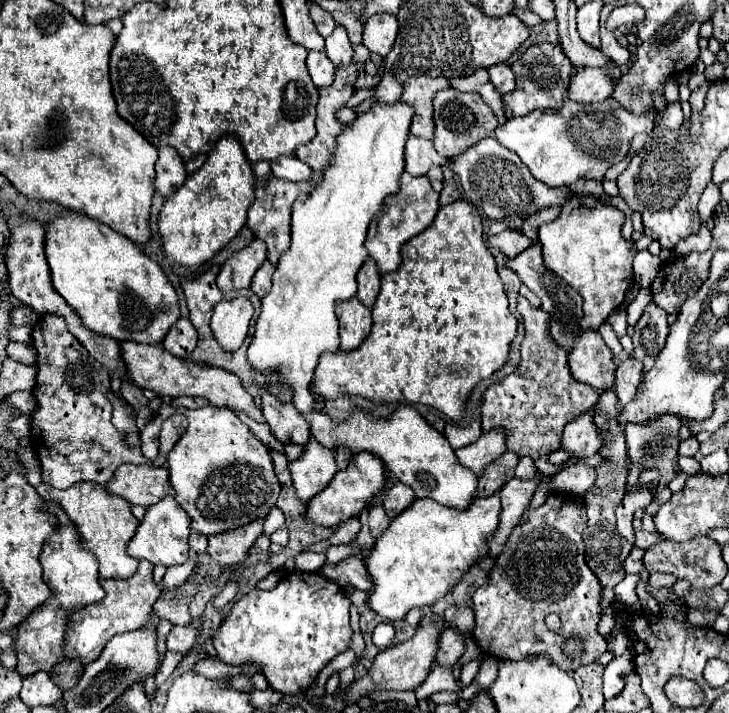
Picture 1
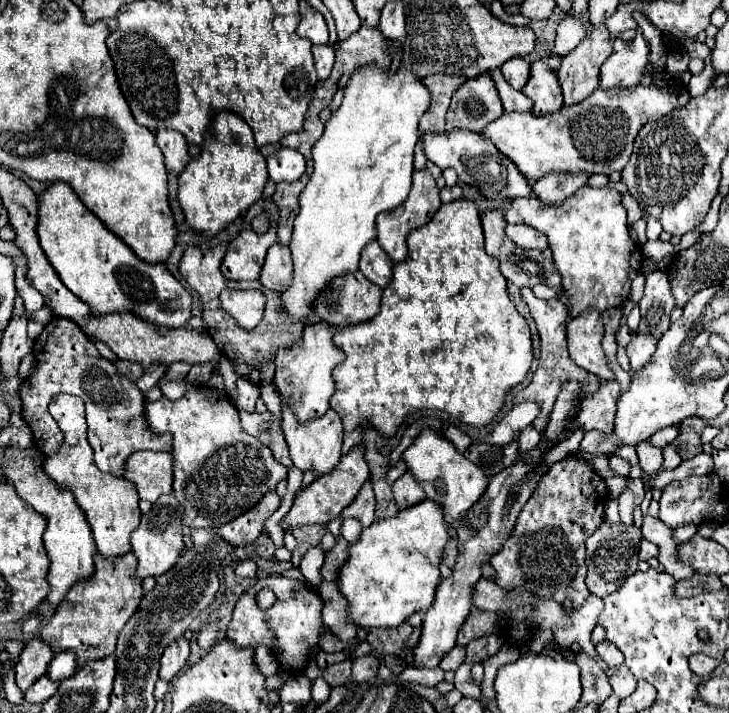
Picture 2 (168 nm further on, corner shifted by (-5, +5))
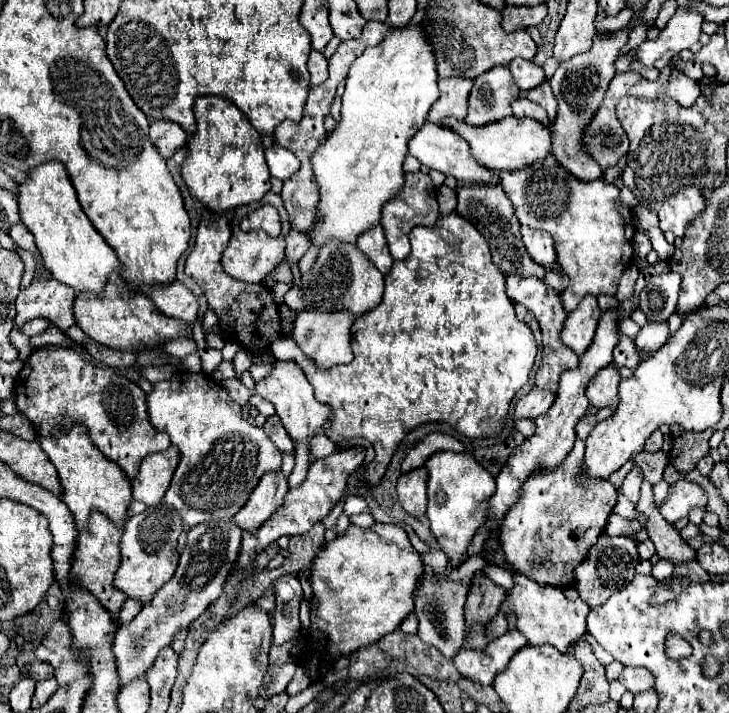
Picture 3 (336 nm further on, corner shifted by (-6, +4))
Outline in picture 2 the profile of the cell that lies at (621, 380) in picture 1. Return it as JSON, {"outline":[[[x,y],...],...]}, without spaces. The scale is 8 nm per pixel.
{"outline":[[[642,333],[634,335],[634,339],[626,345],[630,363],[632,363],[632,371],[640,369],[648,361],[648,357],[652,357],[652,353],[656,351],[656,343],[658,341],[652,335],[642,335]]]}

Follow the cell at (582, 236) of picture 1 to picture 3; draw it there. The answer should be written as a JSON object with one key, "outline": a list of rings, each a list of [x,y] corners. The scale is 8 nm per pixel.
{"outline":[[[555,156],[521,172],[501,172],[501,184],[513,202],[517,220],[553,236],[559,266],[569,276],[569,286],[561,294],[565,312],[573,312],[587,294],[615,296],[621,274],[633,260],[631,242],[635,236],[635,224],[619,200],[617,186],[605,184],[601,178],[583,184],[561,168]]]}

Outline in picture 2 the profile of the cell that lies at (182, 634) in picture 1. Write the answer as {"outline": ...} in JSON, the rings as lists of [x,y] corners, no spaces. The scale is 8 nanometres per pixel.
{"outline":[[[180,637],[176,639],[176,643],[170,643],[160,659],[160,671],[158,677],[164,681],[172,681],[172,677],[186,665],[190,655],[190,647],[188,647],[188,639]]]}

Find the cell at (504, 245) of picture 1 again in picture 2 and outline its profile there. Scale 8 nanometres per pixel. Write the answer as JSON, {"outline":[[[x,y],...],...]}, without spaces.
{"outline":[[[506,225],[506,233],[508,237],[522,249],[538,249],[544,251],[548,247],[548,239],[544,233],[532,229],[530,225]]]}

